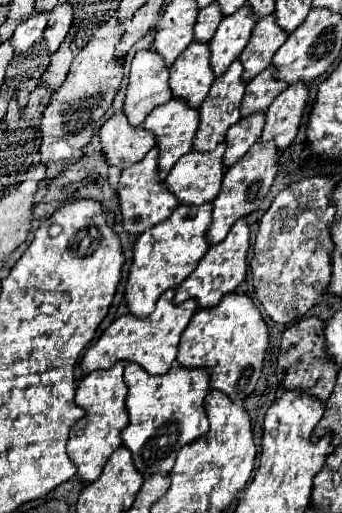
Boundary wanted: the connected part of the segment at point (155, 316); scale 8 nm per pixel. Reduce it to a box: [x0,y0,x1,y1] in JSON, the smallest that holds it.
[81,295,197,374]

